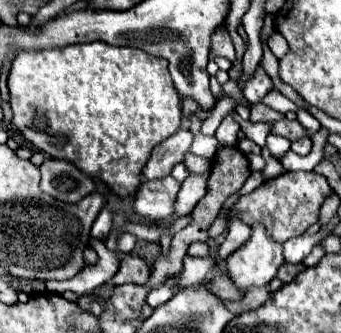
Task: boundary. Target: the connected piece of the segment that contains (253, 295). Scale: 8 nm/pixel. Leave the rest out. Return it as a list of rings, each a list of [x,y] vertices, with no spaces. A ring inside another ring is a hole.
[[[250,288],[248,294],[242,300],[224,300],[224,306],[232,312],[232,314],[240,314],[246,310],[256,310],[258,306],[262,306],[266,300],[270,298],[270,290],[268,288]]]

